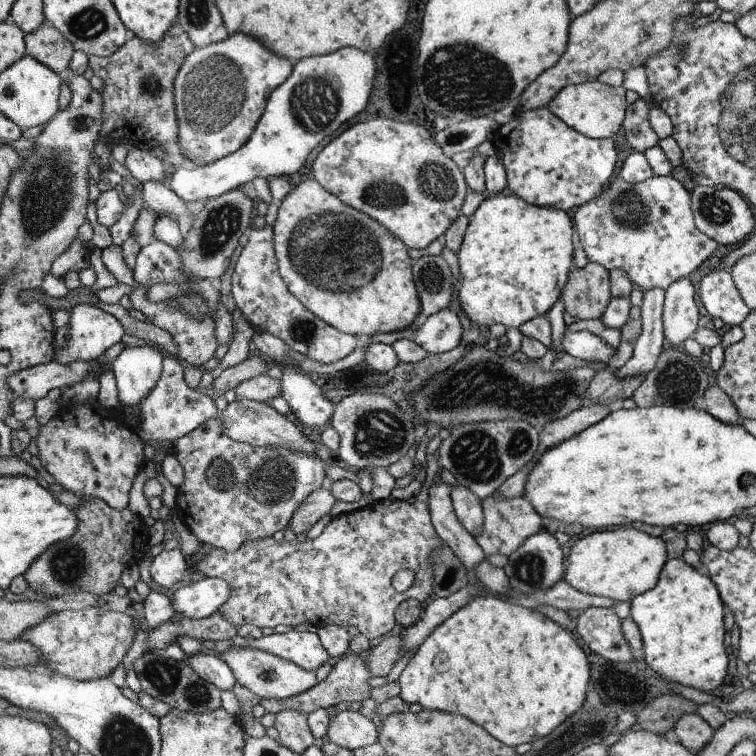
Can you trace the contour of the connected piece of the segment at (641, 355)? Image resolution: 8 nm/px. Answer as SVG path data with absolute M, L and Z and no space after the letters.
M649 289L644 292L644 304L641 307L642 333L634 344L634 355L622 366L616 369L618 378L648 374L654 370L658 356L666 345L663 330L663 305L665 290Z

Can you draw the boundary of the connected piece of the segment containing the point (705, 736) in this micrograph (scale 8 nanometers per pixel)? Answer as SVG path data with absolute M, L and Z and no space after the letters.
M692 713L677 720L671 735L673 740L679 741L689 752L697 755L702 748L710 744L714 732L698 713Z

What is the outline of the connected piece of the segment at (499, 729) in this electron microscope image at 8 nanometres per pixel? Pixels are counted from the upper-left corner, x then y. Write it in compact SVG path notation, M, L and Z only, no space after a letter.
M484 590L484 594L478 594L476 598L470 598L470 602L466 602L466 606L462 606L455 614L452 614L445 622L434 629L434 632L420 644L420 648L410 658L410 662L406 668L402 670L400 678L398 678L400 697L408 704L418 703L424 709L436 710L438 712L450 712L450 714L458 714L468 718L468 720L482 726L491 736L494 736L498 741L515 748L524 743L534 743L540 738L545 738L551 734L566 718L570 718L574 712L578 712L585 704L587 699L586 690L590 681L590 666L584 650L578 646L575 637L567 629L559 626L554 620L550 620L545 615L538 611L524 608L510 602L505 602L488 594Z

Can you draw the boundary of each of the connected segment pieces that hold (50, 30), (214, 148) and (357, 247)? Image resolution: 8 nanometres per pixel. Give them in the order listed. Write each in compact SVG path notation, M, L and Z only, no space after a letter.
M45 22L39 30L26 34L26 51L29 56L44 63L50 70L64 73L72 64L76 53L73 44L50 22Z
M229 34L226 41L196 48L174 82L180 124L180 153L198 166L211 164L245 146L265 115L270 94L292 74L293 64L266 50L250 34Z
M315 179L300 182L294 185L293 190L282 200L280 208L278 208L278 218L273 226L273 243L276 244L277 264L280 268L281 278L288 284L289 290L302 302L310 311L313 312L317 318L323 322L328 323L336 330L356 335L369 335L370 337L375 334L390 334L400 332L400 330L408 329L416 317L422 310L420 295L416 291L415 283L413 280L412 266L413 260L410 259L407 247L398 239L395 238L382 224L375 222L370 216L363 214L360 210L355 210L352 206L343 204L336 195L330 194L324 187L321 186Z

